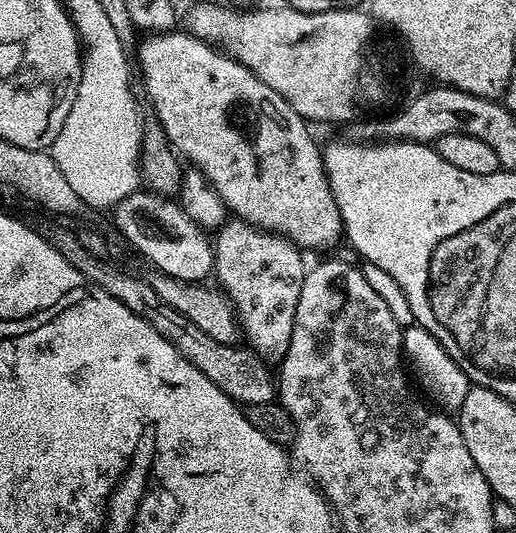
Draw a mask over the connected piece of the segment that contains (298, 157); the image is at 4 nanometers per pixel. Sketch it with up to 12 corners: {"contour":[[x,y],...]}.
{"contour":[[188,32],[137,62],[170,147],[234,219],[342,241],[310,123]]}

